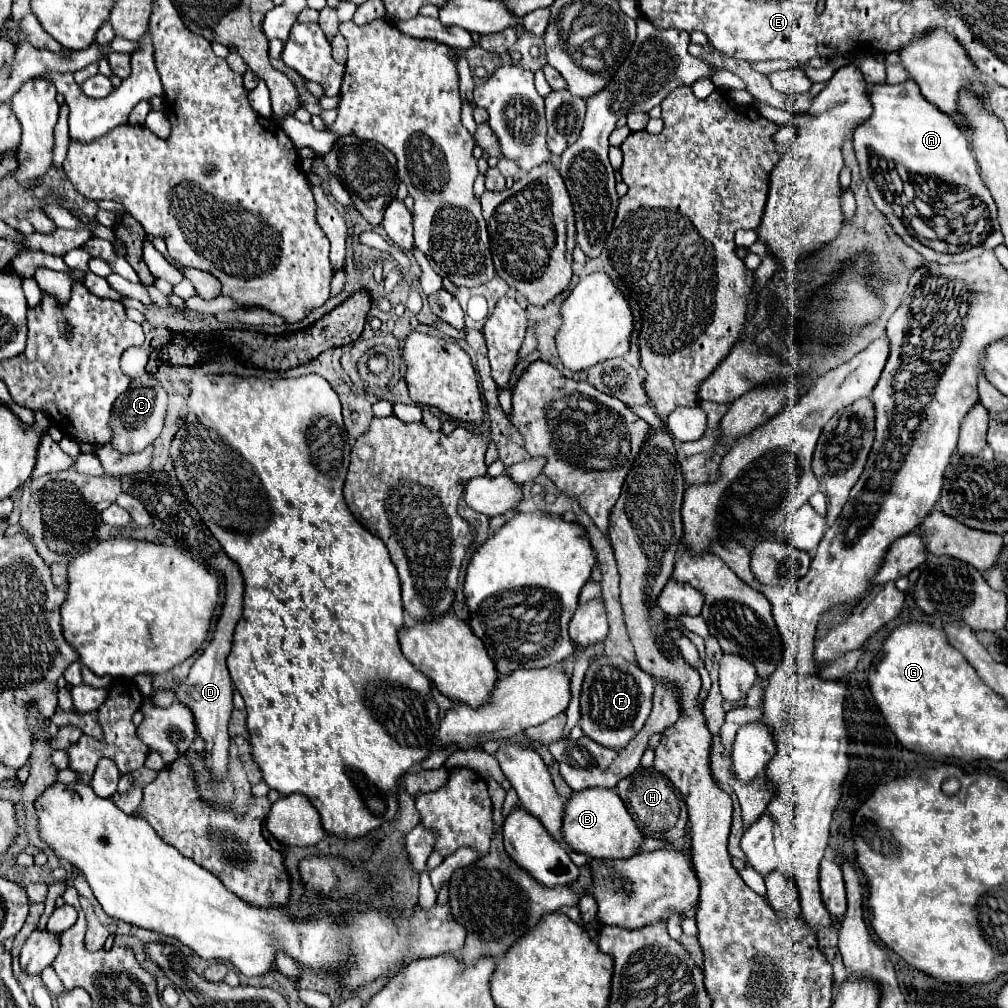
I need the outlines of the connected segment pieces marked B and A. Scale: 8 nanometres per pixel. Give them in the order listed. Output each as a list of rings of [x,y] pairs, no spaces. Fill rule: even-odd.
[[[585,788],[583,792],[575,792],[567,802],[563,818],[563,840],[577,852],[583,852],[591,858],[623,860],[641,852],[643,838],[643,832],[637,828],[615,790]]]
[[[911,78],[893,86],[871,84],[869,102],[873,106],[873,112],[865,122],[861,122],[853,130],[853,148],[861,166],[861,176],[867,182],[869,196],[873,198],[875,206],[885,214],[885,218],[891,222],[893,230],[905,240],[905,244],[921,252],[929,262],[945,262],[945,254],[935,252],[933,248],[925,246],[923,240],[917,240],[915,228],[911,226],[911,218],[921,218],[919,212],[915,212],[913,200],[917,196],[925,196],[925,186],[939,186],[943,182],[955,188],[967,188],[973,196],[979,197],[986,205],[993,223],[993,230],[983,243],[962,249],[956,254],[950,254],[956,258],[951,263],[964,263],[982,250],[993,250],[1003,244],[1004,237],[997,219],[997,206],[989,190],[981,181],[975,156],[971,154],[971,146],[963,130],[947,114],[943,114],[931,102],[927,102],[917,82]],[[895,164],[901,164],[901,166],[895,166]],[[915,174],[923,174],[929,178],[915,176]]]

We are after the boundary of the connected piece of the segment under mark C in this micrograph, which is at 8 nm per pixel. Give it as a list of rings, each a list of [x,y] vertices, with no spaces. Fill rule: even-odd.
[[[143,374],[133,378],[129,388],[117,398],[111,416],[113,438],[111,444],[119,452],[139,452],[149,446],[163,430],[163,420],[167,412],[167,390],[161,386],[155,374]]]

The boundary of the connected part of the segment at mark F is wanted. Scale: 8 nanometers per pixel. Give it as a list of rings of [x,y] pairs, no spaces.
[[[601,656],[591,662],[587,668],[583,686],[581,686],[581,720],[585,736],[607,746],[619,748],[627,746],[631,738],[643,728],[645,720],[651,714],[655,680],[643,672],[635,662],[627,662],[621,656]]]

